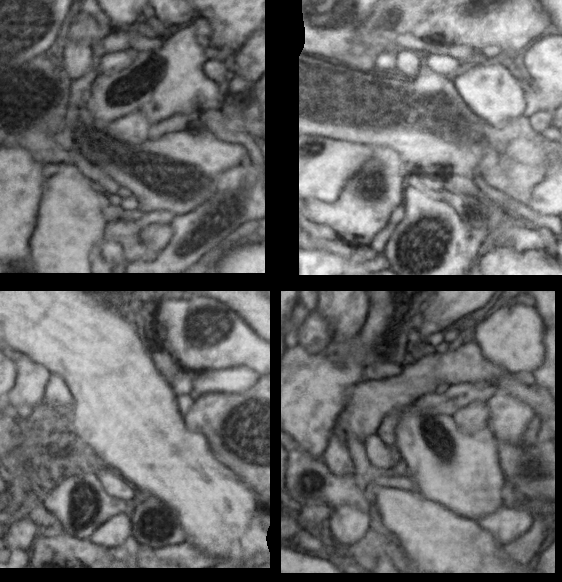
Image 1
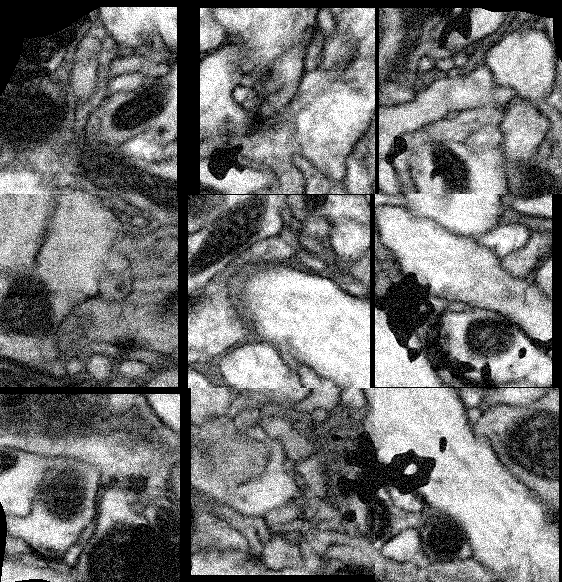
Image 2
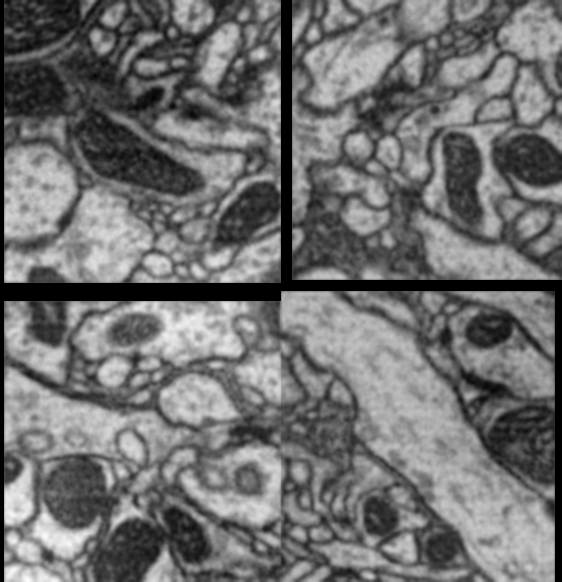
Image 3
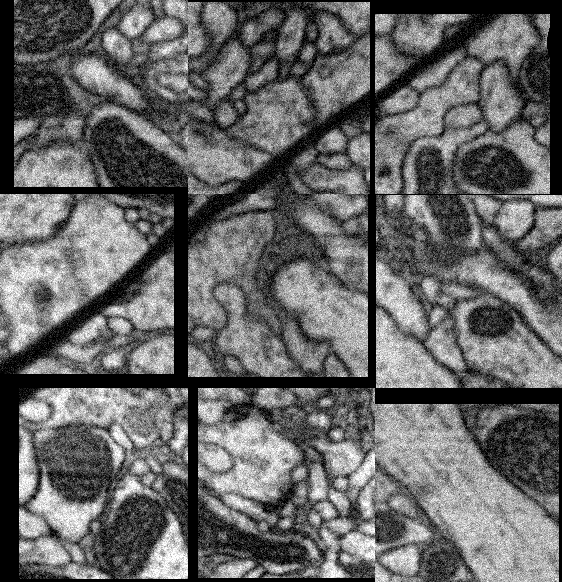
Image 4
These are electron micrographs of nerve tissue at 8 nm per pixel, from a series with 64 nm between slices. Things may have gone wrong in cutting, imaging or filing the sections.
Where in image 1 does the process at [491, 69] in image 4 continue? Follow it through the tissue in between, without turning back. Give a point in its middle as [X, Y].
[508, 418]

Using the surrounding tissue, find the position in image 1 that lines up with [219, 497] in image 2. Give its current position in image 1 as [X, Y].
[515, 197]

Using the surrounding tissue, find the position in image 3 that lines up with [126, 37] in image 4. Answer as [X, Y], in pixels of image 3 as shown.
[109, 26]

